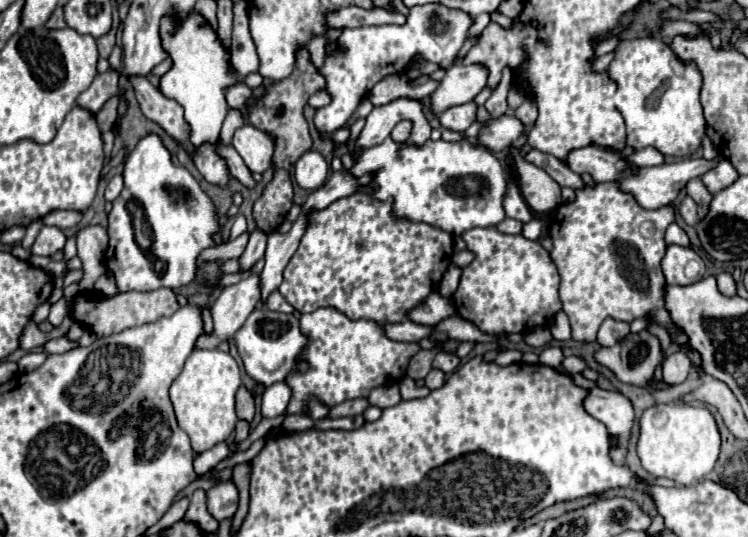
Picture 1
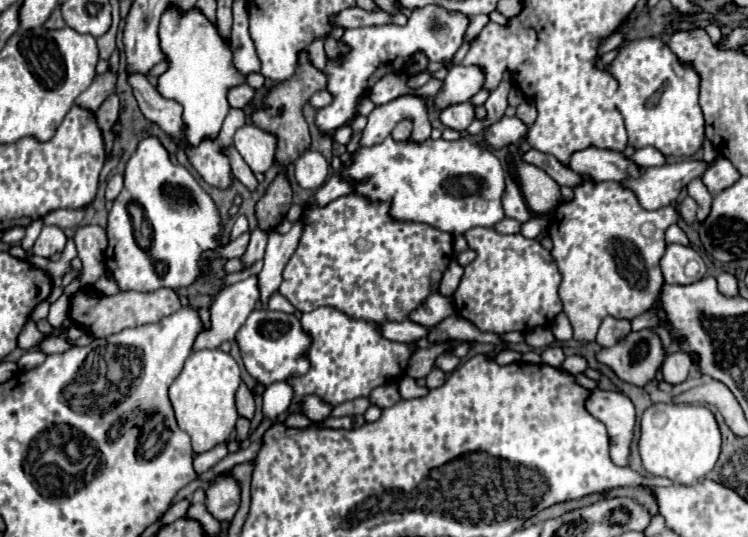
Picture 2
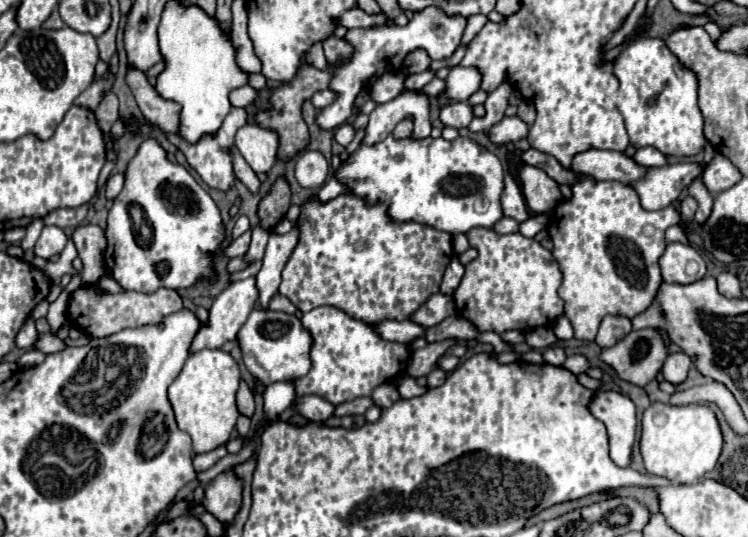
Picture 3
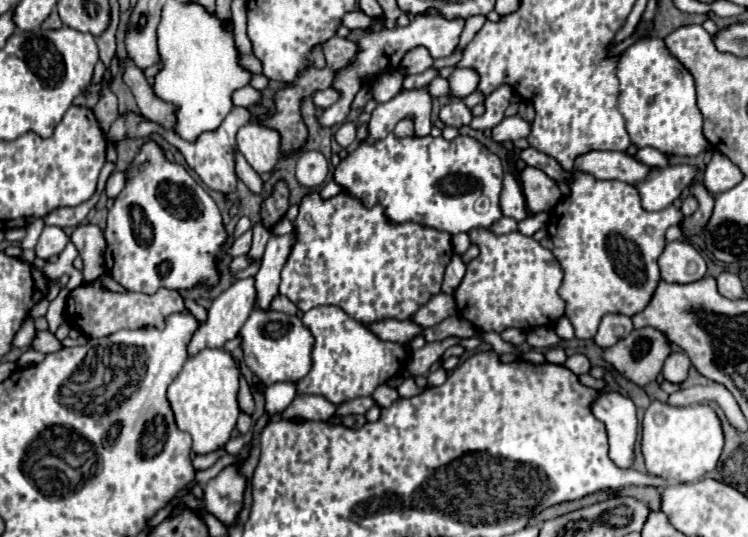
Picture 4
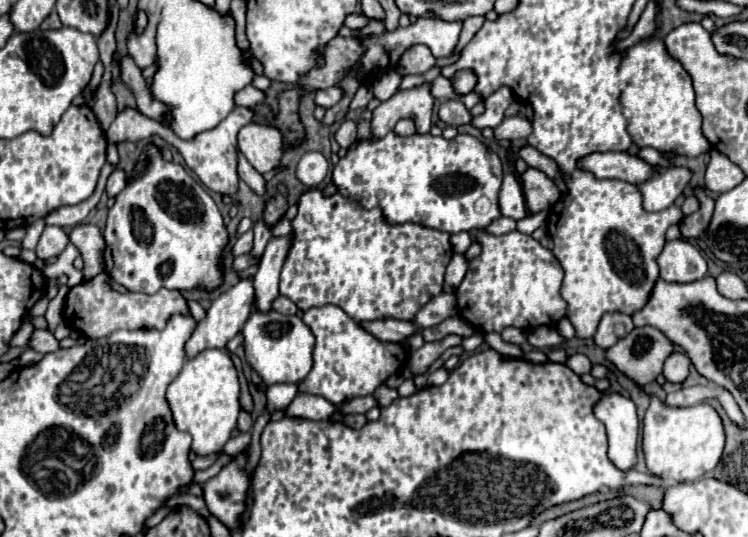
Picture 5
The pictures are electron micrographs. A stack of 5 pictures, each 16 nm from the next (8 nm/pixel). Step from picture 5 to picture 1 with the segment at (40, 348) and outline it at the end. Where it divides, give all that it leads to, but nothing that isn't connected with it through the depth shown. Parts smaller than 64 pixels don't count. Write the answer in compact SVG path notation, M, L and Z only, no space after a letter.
M58 338L58 340L50 340L50 342L44 346L44 350L46 350L48 354L64 354L64 352L74 350L74 348L78 348L78 342L72 342L70 338Z

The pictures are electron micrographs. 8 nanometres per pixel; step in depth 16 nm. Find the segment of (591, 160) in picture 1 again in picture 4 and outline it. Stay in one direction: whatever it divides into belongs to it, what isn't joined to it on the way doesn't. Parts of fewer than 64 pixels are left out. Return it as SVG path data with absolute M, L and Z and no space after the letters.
M586 152L584 156L576 156L576 170L592 174L596 180L620 180L620 182L634 184L644 180L650 168L624 152Z

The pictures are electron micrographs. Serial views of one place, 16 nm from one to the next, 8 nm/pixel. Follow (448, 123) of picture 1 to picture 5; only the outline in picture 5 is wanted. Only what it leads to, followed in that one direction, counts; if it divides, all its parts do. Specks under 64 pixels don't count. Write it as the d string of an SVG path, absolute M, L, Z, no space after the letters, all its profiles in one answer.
M448 100L440 106L440 120L448 126L462 126L462 124L470 124L472 114L470 110L466 110L466 106L460 100Z

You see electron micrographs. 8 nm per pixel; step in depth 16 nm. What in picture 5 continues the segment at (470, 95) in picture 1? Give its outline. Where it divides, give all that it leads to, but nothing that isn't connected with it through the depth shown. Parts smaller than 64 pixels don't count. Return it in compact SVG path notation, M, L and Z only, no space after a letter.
M458 70L458 72L450 78L450 84L452 84L452 88L454 88L454 92L456 92L458 96L466 96L466 94L474 92L476 82L478 82L478 76L476 76L472 70Z

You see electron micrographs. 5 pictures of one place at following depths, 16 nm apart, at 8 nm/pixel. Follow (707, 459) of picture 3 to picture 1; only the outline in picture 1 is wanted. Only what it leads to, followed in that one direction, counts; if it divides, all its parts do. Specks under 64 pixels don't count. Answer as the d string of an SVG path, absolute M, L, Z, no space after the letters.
M656 404L644 410L640 418L640 436L636 452L642 468L652 476L664 476L678 486L690 486L702 480L718 460L720 434L712 414L706 408L686 404Z

